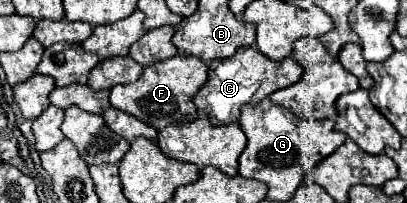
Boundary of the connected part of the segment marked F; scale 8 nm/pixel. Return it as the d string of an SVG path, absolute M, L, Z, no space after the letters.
M176 54L174 58L146 66L136 82L114 86L110 100L114 108L136 116L138 120L154 126L156 130L162 130L170 124L198 118L198 108L194 106L192 98L198 92L198 88L202 88L206 78L208 78L208 68L198 56Z

